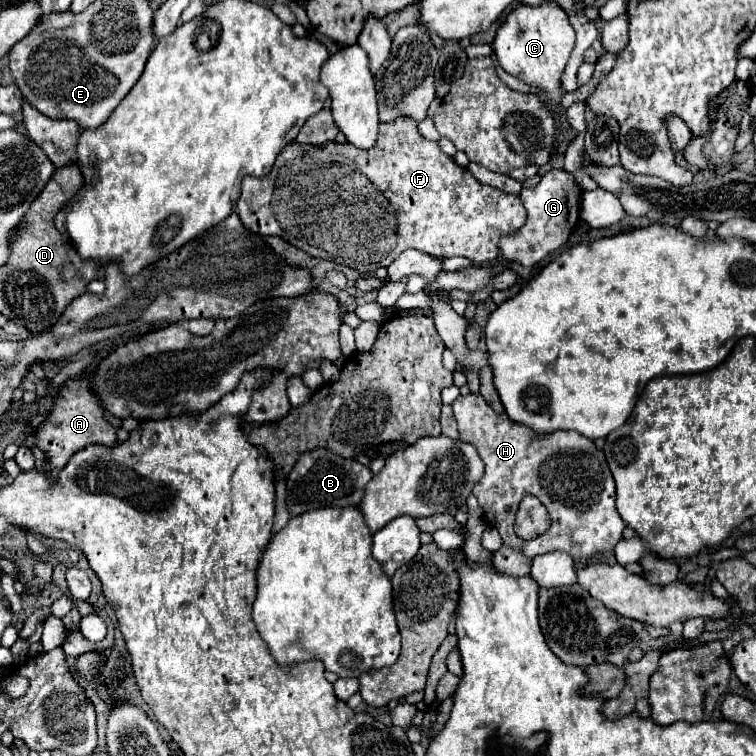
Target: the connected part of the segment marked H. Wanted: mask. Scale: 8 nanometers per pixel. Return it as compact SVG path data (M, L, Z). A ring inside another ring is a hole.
M482 394L458 396L452 410L460 440L476 446L484 460L484 474L474 484L472 494L484 508L486 522L500 532L504 544L524 550L530 558L564 550L574 560L588 560L596 552L614 550L616 542L622 540L626 524L616 512L616 488L604 452L590 438L564 430L540 436L530 426L514 422L506 412L494 412ZM526 494L538 496L546 504L552 520L548 532L530 542L518 540L512 530L518 504Z

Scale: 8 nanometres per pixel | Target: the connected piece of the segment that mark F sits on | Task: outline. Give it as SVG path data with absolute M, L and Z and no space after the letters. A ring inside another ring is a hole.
M402 116L398 120L380 124L380 134L378 134L378 144L370 150L360 150L354 148L352 144L344 142L344 144L336 144L336 142L326 142L324 146L310 146L310 144L298 144L292 142L288 144L282 154L278 156L278 160L272 166L272 172L264 178L254 178L254 176L246 176L242 180L242 194L240 200L236 204L238 208L238 216L240 220L246 224L246 228L250 228L252 232L258 232L260 236L280 236L284 240L288 240L290 244L294 244L296 248L308 252L314 258L322 258L322 260L332 260L336 264L344 264L348 268L354 268L360 274L374 274L380 266L390 266L404 250L408 248L416 248L422 250L430 256L436 258L446 258L446 256L464 256L468 260L472 260L474 264L482 264L482 262L490 262L494 258L498 258L498 242L502 236L506 236L508 232L516 232L524 222L526 222L526 208L520 200L520 196L514 194L506 194L498 188L490 188L480 184L470 172L468 168L462 168L454 162L452 156L444 154L438 146L438 142L430 142L426 138L420 136L416 122L410 120L408 116Z

